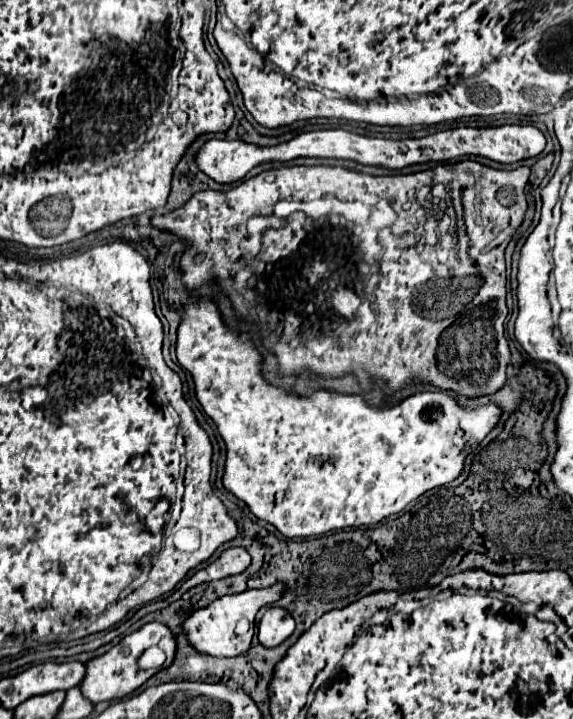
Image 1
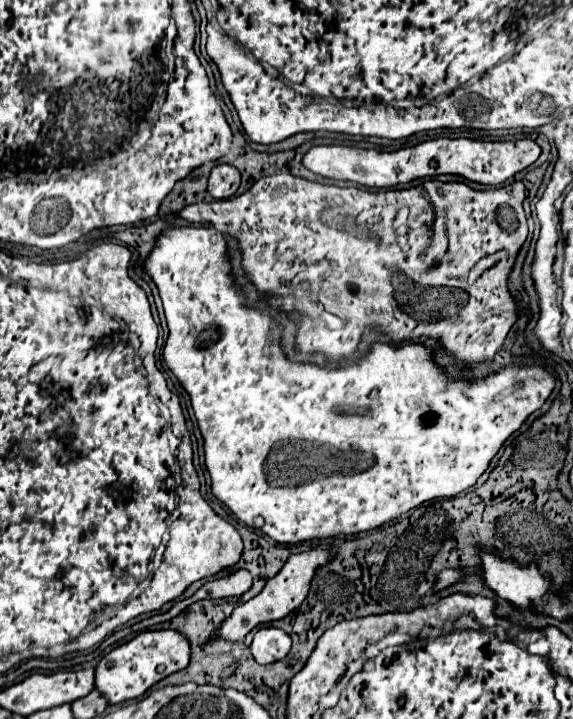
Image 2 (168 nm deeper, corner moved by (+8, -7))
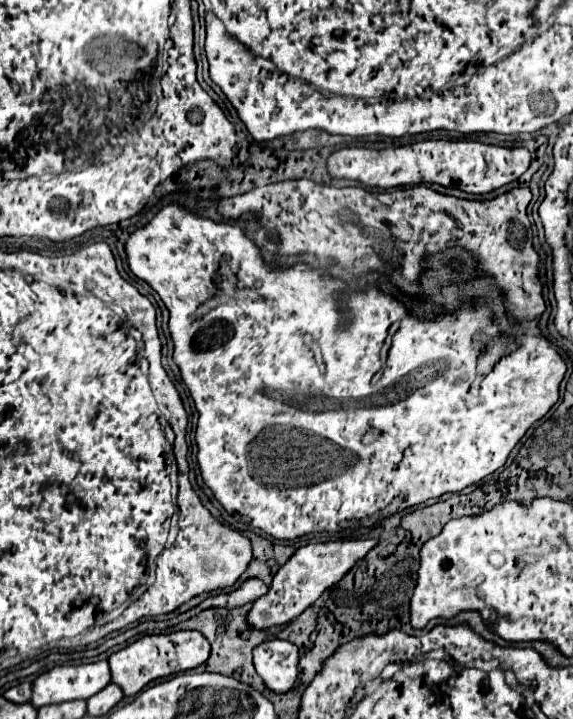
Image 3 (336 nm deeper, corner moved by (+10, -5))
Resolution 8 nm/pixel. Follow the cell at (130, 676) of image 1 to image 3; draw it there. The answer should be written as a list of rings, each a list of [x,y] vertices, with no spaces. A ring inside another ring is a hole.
[[[178,630],[170,634],[152,634],[136,640],[134,644],[114,652],[108,662],[110,662],[110,672],[112,672],[112,682],[118,684],[124,692],[124,696],[134,696],[138,694],[148,682],[156,678],[166,678],[190,668],[200,666],[210,654],[210,644],[208,640],[194,630]]]

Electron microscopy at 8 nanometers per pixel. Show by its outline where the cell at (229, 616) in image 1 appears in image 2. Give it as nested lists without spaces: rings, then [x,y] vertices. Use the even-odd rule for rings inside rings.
[[[314,548],[314,550],[302,552],[302,554],[292,554],[286,560],[286,564],[282,566],[282,570],[264,586],[264,590],[256,598],[248,600],[246,604],[240,604],[232,612],[230,620],[226,620],[226,624],[222,624],[222,628],[220,628],[220,636],[224,640],[244,640],[244,636],[250,630],[254,630],[256,626],[260,626],[260,622],[274,622],[274,620],[280,620],[280,618],[288,616],[290,612],[294,612],[306,600],[306,596],[310,592],[310,582],[312,582],[316,570],[320,566],[330,564],[334,560],[334,556],[336,556],[334,552],[322,550],[322,548]]]

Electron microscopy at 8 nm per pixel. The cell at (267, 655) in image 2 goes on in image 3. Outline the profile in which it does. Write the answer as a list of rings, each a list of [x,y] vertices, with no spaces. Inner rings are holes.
[[[266,640],[254,648],[254,668],[274,692],[292,688],[298,674],[298,648],[288,640]]]

